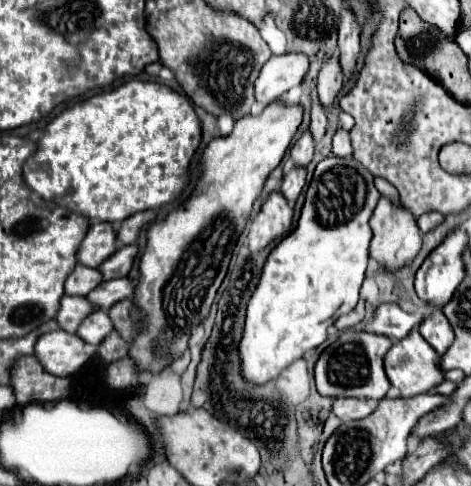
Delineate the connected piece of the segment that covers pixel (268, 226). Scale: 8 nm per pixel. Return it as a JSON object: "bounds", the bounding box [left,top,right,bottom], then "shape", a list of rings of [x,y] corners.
{"bounds":[248,191,292,253],"shape":[[[274,191],[264,201],[260,213],[254,217],[248,235],[248,249],[252,253],[260,253],[272,241],[282,239],[292,229],[292,209],[288,201],[284,201],[282,193]]]}

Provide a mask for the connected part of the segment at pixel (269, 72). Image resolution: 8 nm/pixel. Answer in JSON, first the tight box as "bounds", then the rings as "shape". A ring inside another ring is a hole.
{"bounds":[256,53,308,107],"shape":[[[286,53],[272,55],[256,79],[256,103],[258,107],[266,107],[274,99],[278,99],[288,89],[302,83],[308,73],[308,57],[304,53]]]}

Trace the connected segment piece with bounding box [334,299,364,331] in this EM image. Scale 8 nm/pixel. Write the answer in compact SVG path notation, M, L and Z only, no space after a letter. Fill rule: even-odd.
M360 299L358 301L358 305L350 311L350 313L346 313L346 315L342 315L334 325L336 325L336 329L348 329L348 327L354 327L354 325L358 325L360 321L364 319L364 299Z

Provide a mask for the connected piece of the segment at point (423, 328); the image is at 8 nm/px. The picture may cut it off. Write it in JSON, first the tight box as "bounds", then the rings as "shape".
{"bounds":[420,309,454,355],"shape":[[[432,309],[432,313],[424,317],[424,325],[420,325],[420,333],[436,349],[438,355],[444,355],[454,341],[454,331],[440,309]]]}

